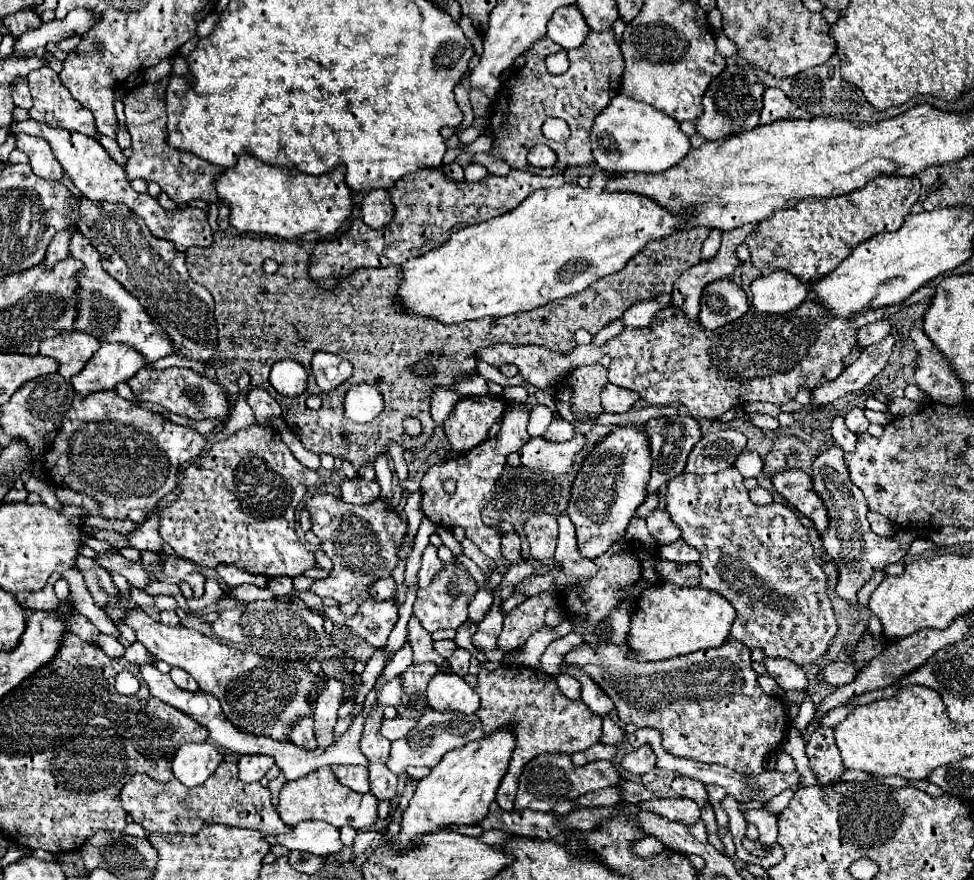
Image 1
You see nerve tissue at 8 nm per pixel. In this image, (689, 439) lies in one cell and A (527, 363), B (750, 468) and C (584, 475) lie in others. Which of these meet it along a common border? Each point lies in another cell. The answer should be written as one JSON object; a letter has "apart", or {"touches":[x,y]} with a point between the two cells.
{"A":{"touches":[692,416]},"B":"apart","C":{"touches":[651,459]}}

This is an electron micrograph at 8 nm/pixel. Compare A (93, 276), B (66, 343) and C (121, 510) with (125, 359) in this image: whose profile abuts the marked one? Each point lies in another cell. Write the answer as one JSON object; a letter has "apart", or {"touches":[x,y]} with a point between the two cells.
{"A":{"touches":[128,346]},"B":{"touches":[86,362]},"C":{"touches":[94,392]}}

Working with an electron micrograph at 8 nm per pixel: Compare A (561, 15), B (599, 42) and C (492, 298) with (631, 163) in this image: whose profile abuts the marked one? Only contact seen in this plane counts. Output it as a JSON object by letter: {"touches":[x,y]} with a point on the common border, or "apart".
{"A":"apart","B":{"touches":[593,125]},"C":{"touches":[607,170]}}

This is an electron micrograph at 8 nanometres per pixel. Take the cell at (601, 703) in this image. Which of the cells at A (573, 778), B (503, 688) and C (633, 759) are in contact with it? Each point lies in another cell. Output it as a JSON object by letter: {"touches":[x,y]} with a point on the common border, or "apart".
{"A":"apart","B":{"touches":[589,709]},"C":"apart"}

